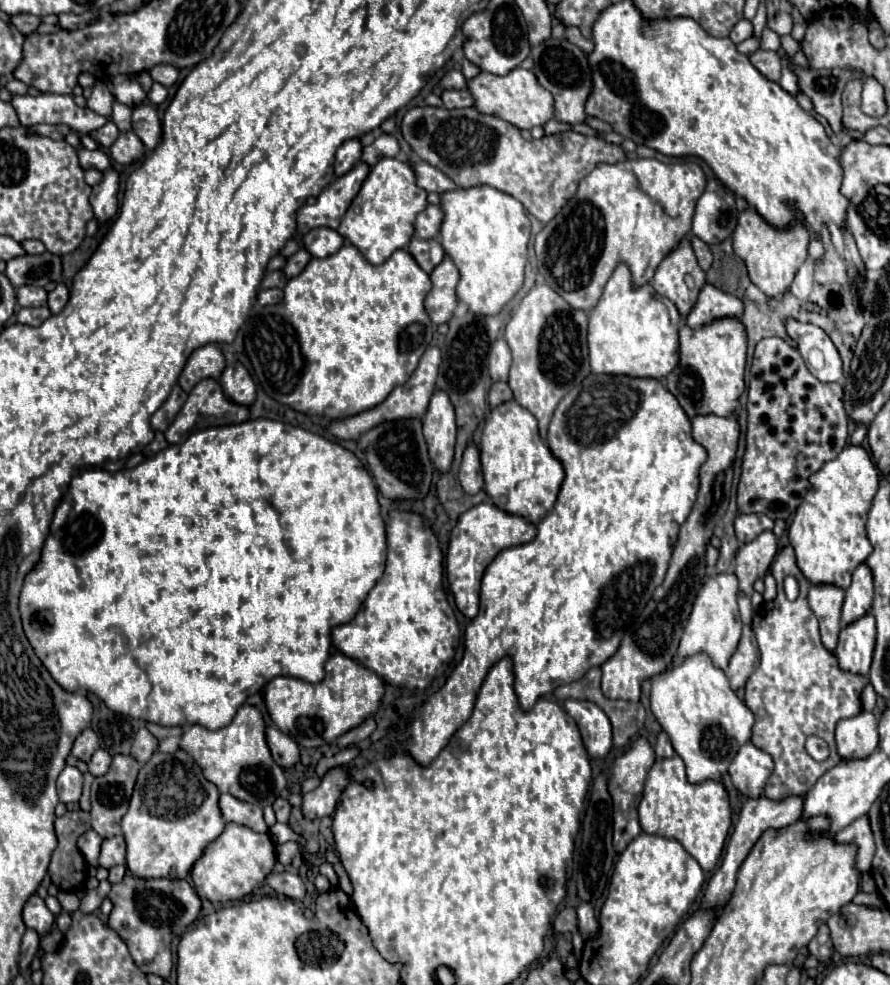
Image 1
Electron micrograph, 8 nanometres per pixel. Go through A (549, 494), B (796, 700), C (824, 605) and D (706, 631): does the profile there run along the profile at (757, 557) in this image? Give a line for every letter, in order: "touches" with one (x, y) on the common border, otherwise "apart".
A: apart
B: touches (773, 560)
C: apart
D: touches (737, 583)

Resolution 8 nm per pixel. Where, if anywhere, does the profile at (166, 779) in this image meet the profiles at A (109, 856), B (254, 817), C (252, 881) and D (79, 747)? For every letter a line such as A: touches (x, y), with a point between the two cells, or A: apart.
A: touches (125, 848)
B: touches (220, 809)
C: touches (204, 849)
D: apart

